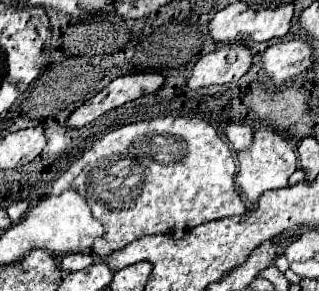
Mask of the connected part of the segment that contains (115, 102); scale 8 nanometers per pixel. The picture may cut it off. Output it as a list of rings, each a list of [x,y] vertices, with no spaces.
[[[135,73],[135,75],[123,75],[113,79],[105,89],[101,89],[95,97],[85,101],[81,107],[77,107],[69,117],[67,117],[67,127],[77,129],[99,115],[125,105],[129,101],[135,101],[147,93],[157,91],[163,85],[163,75],[159,73]]]

